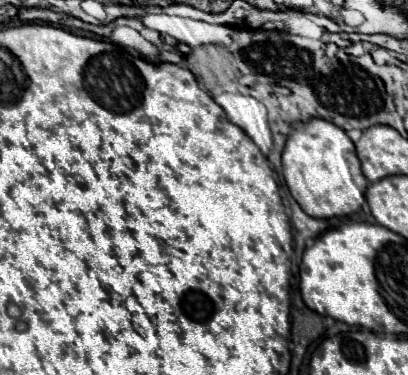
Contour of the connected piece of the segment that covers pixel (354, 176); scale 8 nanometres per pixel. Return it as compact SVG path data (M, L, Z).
M310 120L302 130L292 130L282 154L284 178L290 194L312 218L352 216L366 204L368 180L362 174L352 140L346 132L326 120Z

